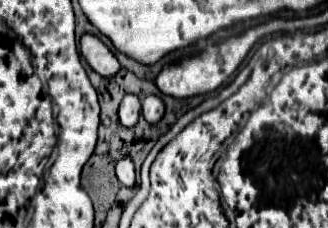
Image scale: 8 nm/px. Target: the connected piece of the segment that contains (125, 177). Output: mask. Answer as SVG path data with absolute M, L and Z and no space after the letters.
M129 156L119 158L119 162L115 164L115 172L117 172L117 178L121 180L121 184L125 184L125 186L133 186L133 184L135 184L133 160L131 160Z

